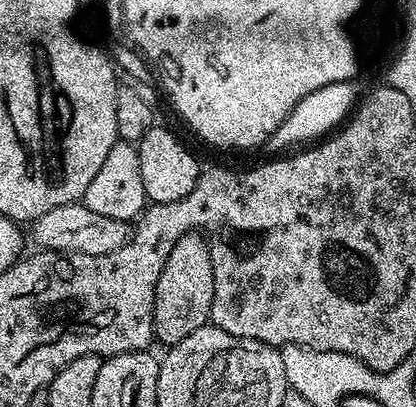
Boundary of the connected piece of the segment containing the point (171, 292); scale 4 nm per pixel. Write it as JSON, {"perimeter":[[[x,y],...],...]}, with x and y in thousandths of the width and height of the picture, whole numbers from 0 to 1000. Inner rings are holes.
{"perimeter":[[[478,572],[438,577],[406,622],[397,651],[387,661],[387,681],[377,690],[373,713],[373,747],[368,749],[370,830],[394,843],[394,855],[409,857],[423,843],[445,838],[454,818],[474,818],[474,808],[500,801],[507,784],[507,752],[517,744],[517,639],[507,631],[507,614],[495,585]]]}

